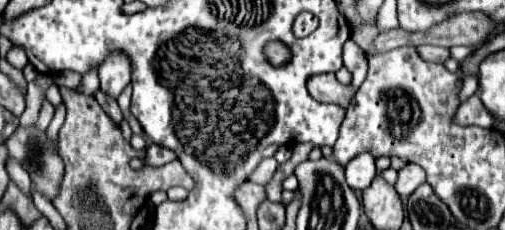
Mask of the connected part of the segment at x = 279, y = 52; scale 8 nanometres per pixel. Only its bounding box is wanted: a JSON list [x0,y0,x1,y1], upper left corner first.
[267,43,289,65]

